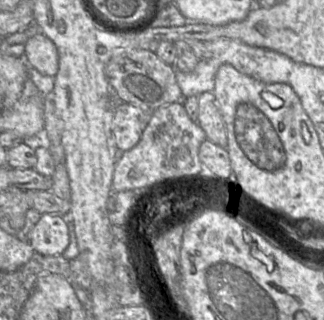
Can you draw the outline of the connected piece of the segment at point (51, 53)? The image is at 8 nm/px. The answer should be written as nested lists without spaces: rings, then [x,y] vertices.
[[[44,34],[28,39],[24,55],[30,66],[45,76],[55,77],[59,69],[59,57],[55,44]]]

